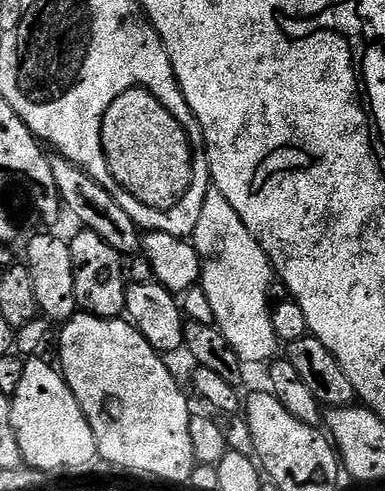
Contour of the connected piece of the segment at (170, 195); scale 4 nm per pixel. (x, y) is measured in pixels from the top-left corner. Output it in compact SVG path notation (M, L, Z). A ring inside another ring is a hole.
M144 87L128 89L111 102L102 120L102 146L107 166L118 184L126 188L128 194L134 196L142 204L159 211L168 211L189 190L192 183L192 141L188 137L187 127L178 124L177 118L162 105L159 98L153 96Z

